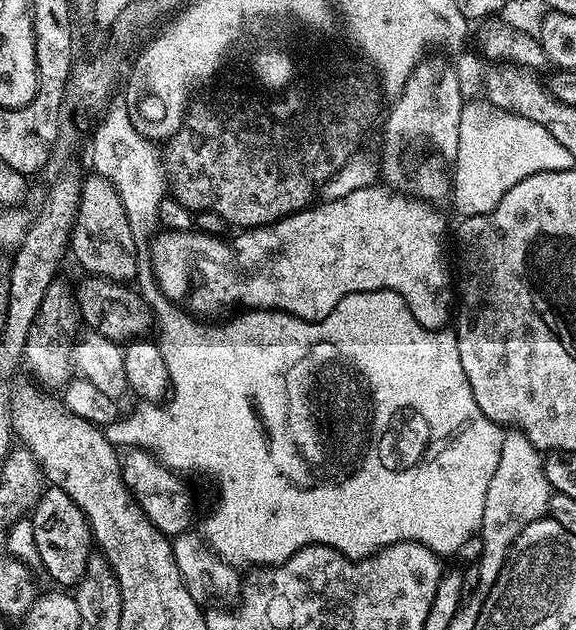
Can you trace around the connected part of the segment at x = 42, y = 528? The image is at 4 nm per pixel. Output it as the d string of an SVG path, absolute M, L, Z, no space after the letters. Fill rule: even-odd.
M46 489L41 492L42 508L32 515L34 521L34 540L38 550L38 561L41 570L46 570L55 579L57 586L70 589L86 571L86 561L92 554L92 536L90 526L84 513L69 502L61 501L57 490Z

